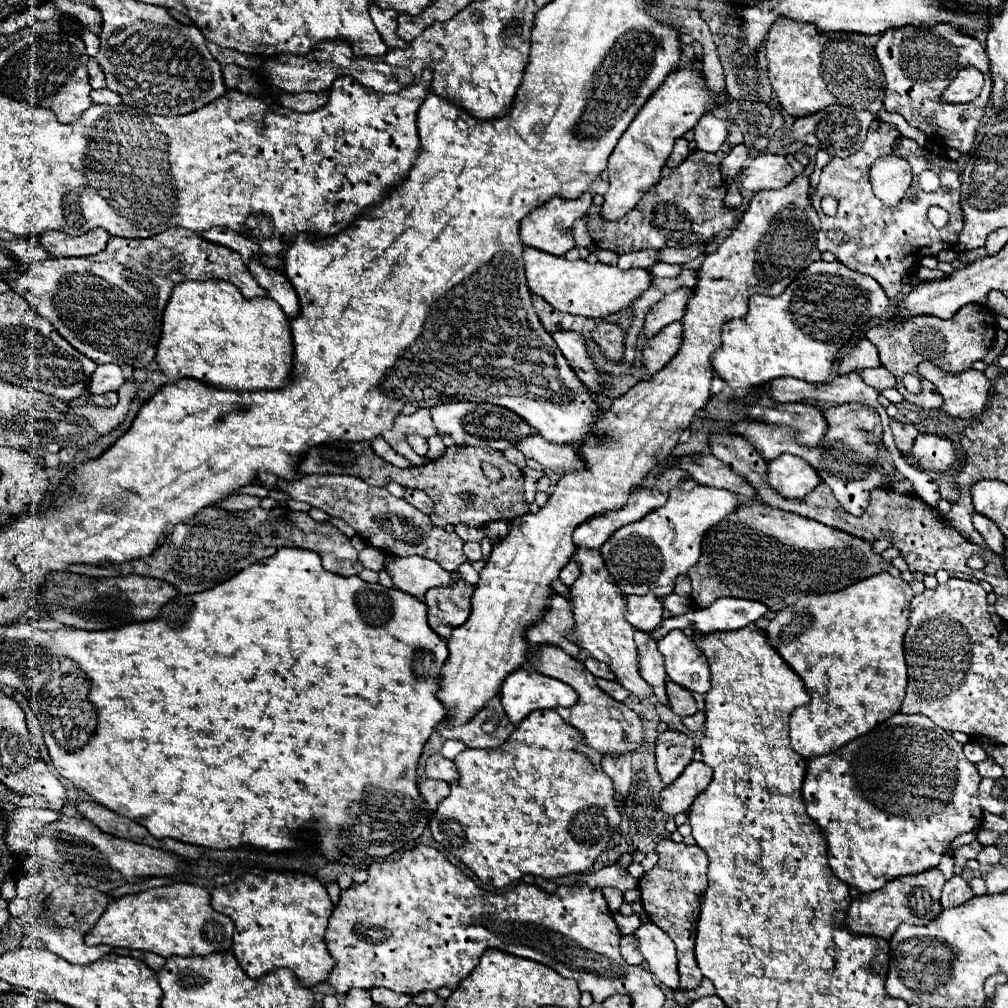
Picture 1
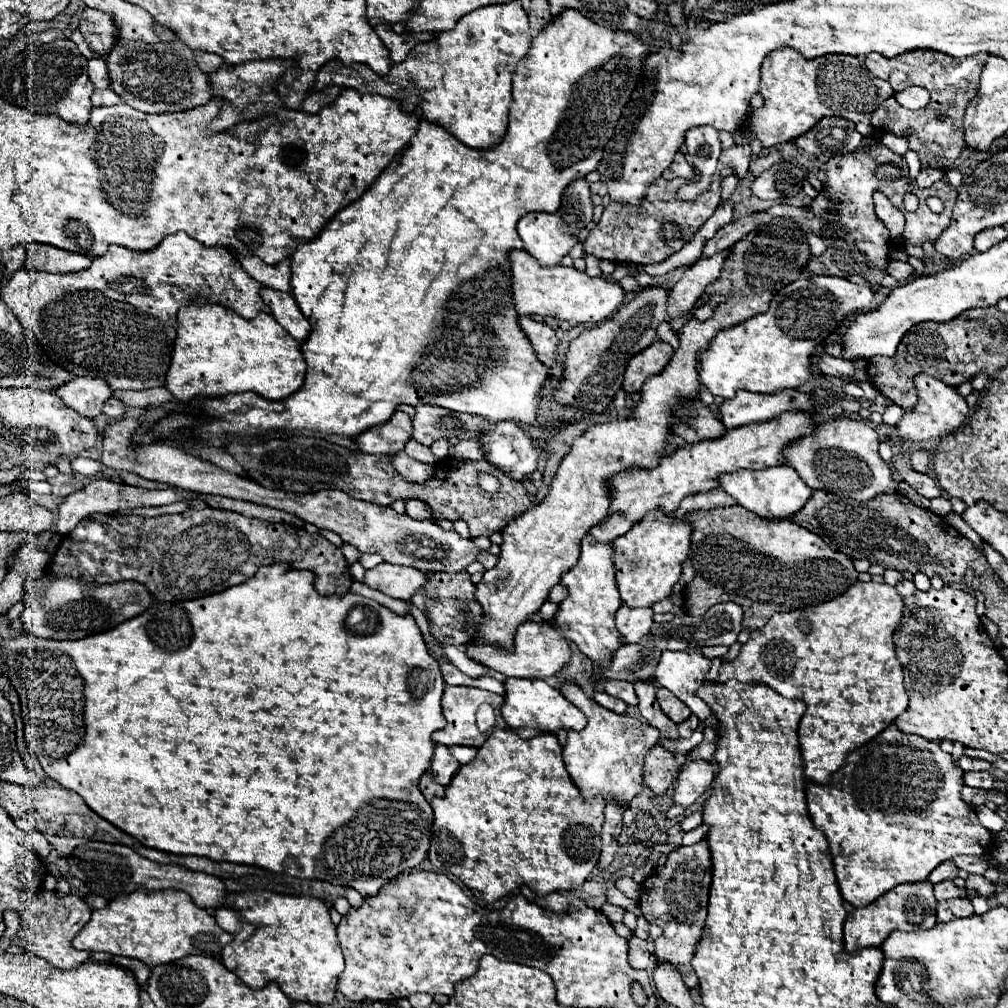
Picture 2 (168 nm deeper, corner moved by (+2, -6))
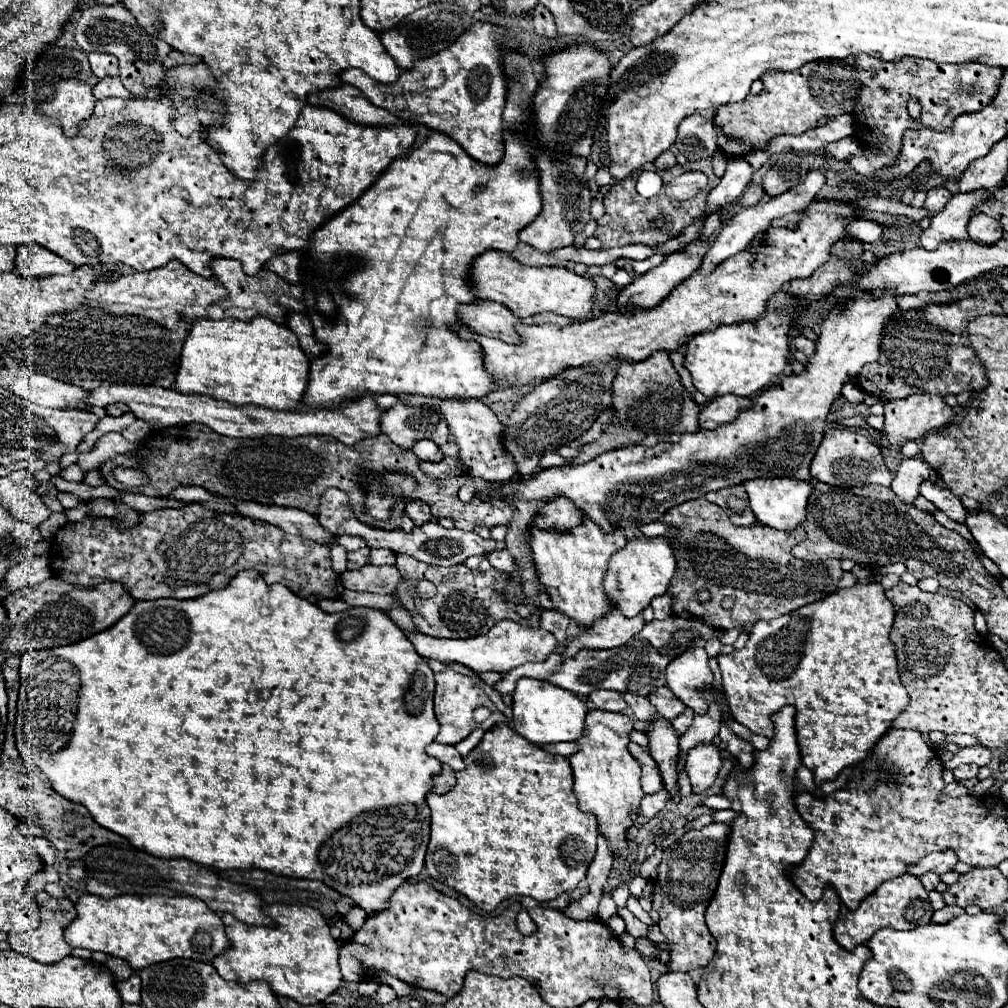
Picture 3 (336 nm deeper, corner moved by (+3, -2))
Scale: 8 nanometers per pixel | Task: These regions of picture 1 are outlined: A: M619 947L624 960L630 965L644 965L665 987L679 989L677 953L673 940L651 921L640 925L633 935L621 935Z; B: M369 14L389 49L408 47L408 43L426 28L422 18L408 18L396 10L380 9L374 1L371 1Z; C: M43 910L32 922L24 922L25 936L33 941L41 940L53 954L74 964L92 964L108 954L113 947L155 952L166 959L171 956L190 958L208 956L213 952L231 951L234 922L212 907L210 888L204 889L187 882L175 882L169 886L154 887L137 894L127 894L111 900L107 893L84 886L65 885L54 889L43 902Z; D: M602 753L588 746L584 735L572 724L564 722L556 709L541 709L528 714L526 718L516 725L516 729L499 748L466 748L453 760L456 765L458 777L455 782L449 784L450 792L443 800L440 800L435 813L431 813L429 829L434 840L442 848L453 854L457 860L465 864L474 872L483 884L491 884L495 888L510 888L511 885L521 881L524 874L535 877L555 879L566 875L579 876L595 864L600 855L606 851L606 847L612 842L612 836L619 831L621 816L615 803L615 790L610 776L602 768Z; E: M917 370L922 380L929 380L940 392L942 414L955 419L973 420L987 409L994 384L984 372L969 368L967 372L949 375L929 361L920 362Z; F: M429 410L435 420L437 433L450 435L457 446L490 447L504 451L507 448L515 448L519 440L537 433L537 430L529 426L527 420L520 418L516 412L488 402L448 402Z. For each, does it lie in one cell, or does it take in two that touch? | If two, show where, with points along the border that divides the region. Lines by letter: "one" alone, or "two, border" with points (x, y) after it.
A: two, border (633, 934), (637, 950), (641, 954), (644, 964)
B: two, border (399, 13), (396, 18), (396, 34), (407, 43)
C: two, border (110, 899), (100, 918), (83, 937), (83, 940), (88, 945), (107, 944), (112, 947)
D: one
E: one
F: one

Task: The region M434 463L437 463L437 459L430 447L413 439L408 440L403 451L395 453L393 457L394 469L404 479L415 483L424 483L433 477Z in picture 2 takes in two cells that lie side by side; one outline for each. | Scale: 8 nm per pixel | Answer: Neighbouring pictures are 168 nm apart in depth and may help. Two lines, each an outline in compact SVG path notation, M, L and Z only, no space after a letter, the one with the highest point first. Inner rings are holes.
M413 439L406 442L405 447L403 447L403 453L407 454L407 456L411 456L414 460L418 460L418 462L429 465L437 463L437 459L435 459L430 447L423 446L423 444L420 444L420 442L416 442Z
M403 451L395 453L393 465L394 469L404 479L411 482L424 483L433 477L433 465L418 462L418 460L414 460L411 456L407 456Z

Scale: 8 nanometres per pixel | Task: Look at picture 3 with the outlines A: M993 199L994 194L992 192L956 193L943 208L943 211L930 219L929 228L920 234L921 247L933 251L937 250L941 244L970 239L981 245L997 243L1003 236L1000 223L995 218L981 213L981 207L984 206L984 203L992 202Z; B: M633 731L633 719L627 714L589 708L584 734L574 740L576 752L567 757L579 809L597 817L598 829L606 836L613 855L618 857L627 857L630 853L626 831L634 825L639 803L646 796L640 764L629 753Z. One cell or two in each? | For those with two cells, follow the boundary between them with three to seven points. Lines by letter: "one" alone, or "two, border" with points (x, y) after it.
A: two, border (980, 213), (974, 214), (966, 225), (966, 232), (970, 238)
B: one

